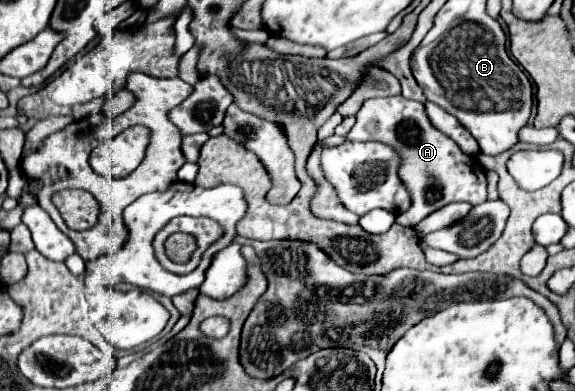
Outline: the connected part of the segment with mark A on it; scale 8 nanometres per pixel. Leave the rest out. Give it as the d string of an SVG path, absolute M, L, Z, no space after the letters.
M403 95L367 99L357 113L357 123L349 131L347 139L355 141L381 141L401 155L399 177L411 191L411 209L403 215L397 215L397 223L403 227L415 227L433 211L445 207L453 201L469 201L473 205L487 199L487 181L485 169L471 155L465 155L453 139L443 135L437 127L431 125L425 105L419 101L405 99Z

